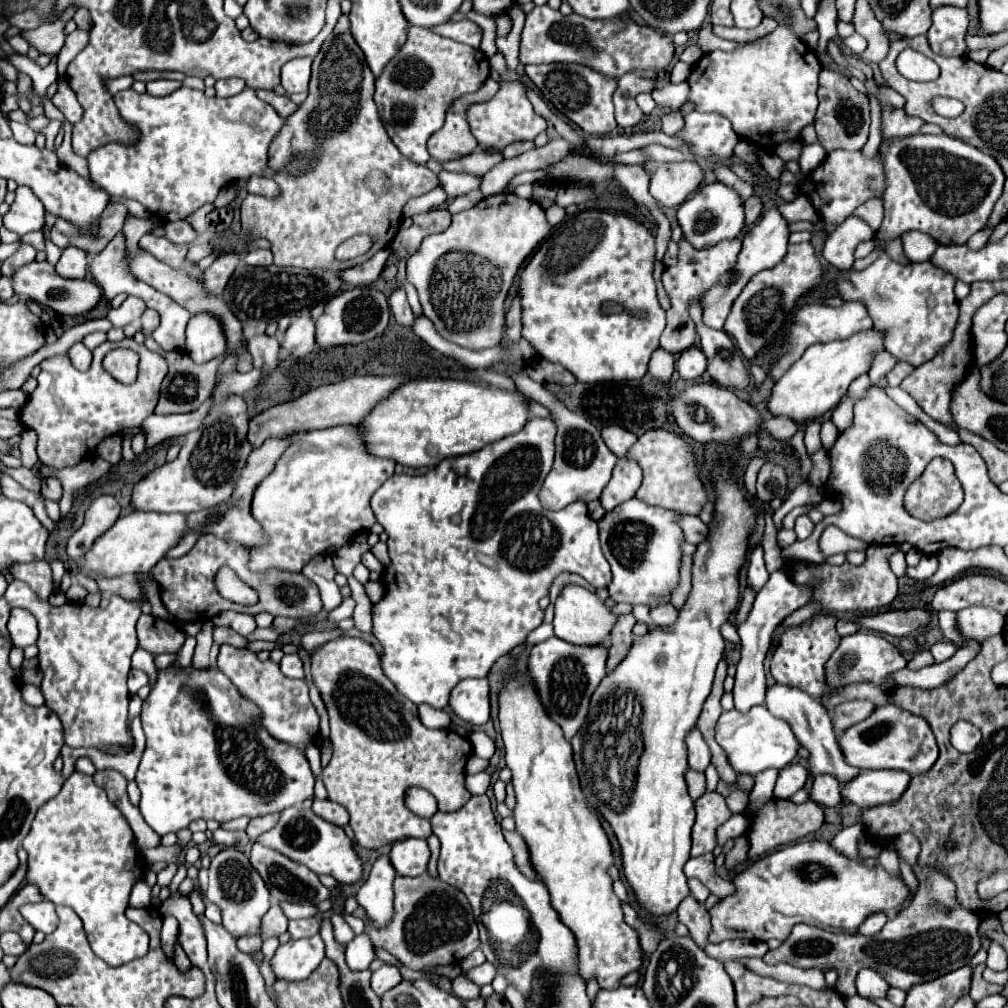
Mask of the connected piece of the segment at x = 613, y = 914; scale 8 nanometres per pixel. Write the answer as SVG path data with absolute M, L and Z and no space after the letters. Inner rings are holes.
M513 678L507 680L499 694L499 724L505 742L505 760L513 772L511 784L517 798L513 810L515 828L527 842L531 866L545 884L551 896L553 910L557 910L559 920L575 934L579 976L585 982L591 978L597 980L597 984L605 990L617 988L623 976L643 966L643 950L639 946L637 932L625 924L621 902L613 892L613 880L609 876L609 868L615 862L613 848L599 816L587 806L575 772L571 744L569 740L565 740L561 728L557 728L557 724L553 724L549 716L545 716L545 708L541 708L537 696L533 696L533 688L529 688L529 684L525 682L515 682Z

